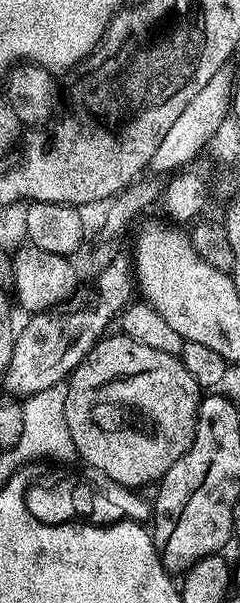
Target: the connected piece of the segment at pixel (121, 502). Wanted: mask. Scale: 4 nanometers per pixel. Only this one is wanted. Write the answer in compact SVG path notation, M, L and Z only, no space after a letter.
M84 467L82 473L61 477L51 486L28 487L24 496L26 508L39 522L57 525L80 520L88 524L106 527L108 524L124 522L144 523L153 514L152 503L144 499L134 489L113 482L96 468Z

